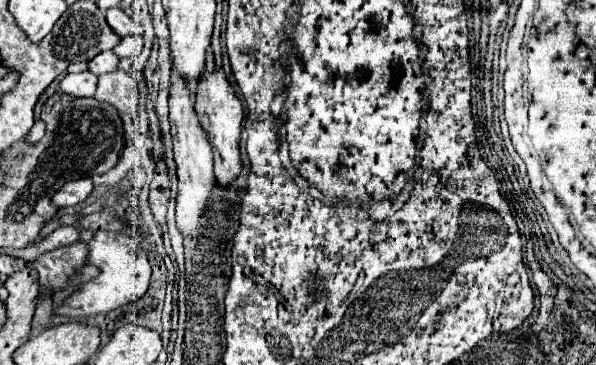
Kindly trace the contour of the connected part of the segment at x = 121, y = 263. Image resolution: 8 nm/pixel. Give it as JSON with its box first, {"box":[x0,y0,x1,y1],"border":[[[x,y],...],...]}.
{"box":[55,230,151,318],"border":[[[97,230],[93,234],[93,240],[87,242],[87,264],[97,266],[101,274],[97,274],[93,280],[83,282],[73,294],[65,298],[63,304],[55,306],[55,316],[69,316],[69,318],[89,318],[103,312],[111,312],[119,306],[125,306],[129,302],[139,300],[149,286],[151,278],[151,266],[147,260],[147,254],[135,244],[133,238],[123,236],[119,232],[105,232]]]}

